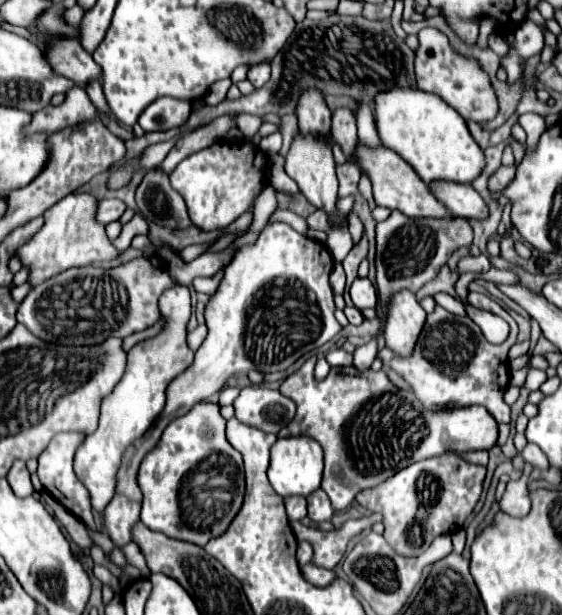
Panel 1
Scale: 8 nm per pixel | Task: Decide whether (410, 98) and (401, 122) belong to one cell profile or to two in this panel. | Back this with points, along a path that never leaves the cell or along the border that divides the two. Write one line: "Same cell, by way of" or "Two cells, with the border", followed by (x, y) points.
Same cell, by way of (406, 123)

